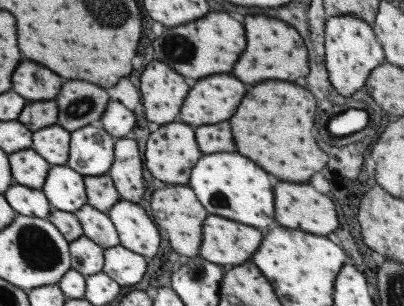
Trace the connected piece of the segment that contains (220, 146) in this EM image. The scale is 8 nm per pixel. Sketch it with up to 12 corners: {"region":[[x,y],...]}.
{"region":[[229,124],[193,130],[203,154],[233,152]]}

